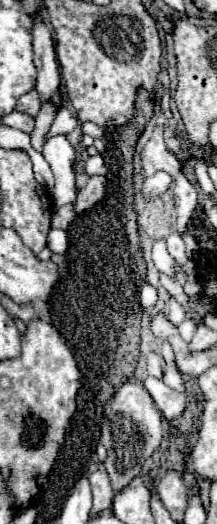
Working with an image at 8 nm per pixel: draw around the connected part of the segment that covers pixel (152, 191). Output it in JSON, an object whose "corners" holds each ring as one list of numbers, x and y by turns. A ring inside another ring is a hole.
{"corners":[[158,171,156,176,145,180,142,187,142,193,148,199,154,199,161,195,170,187,172,182,171,176,164,171]]}

